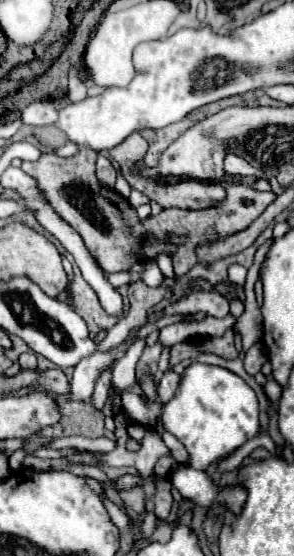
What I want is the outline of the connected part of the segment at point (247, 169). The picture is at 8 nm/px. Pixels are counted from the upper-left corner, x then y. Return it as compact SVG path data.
M225 156L225 172L233 176L255 176L261 180L269 180L263 170L253 168L247 160L241 160L239 156Z

